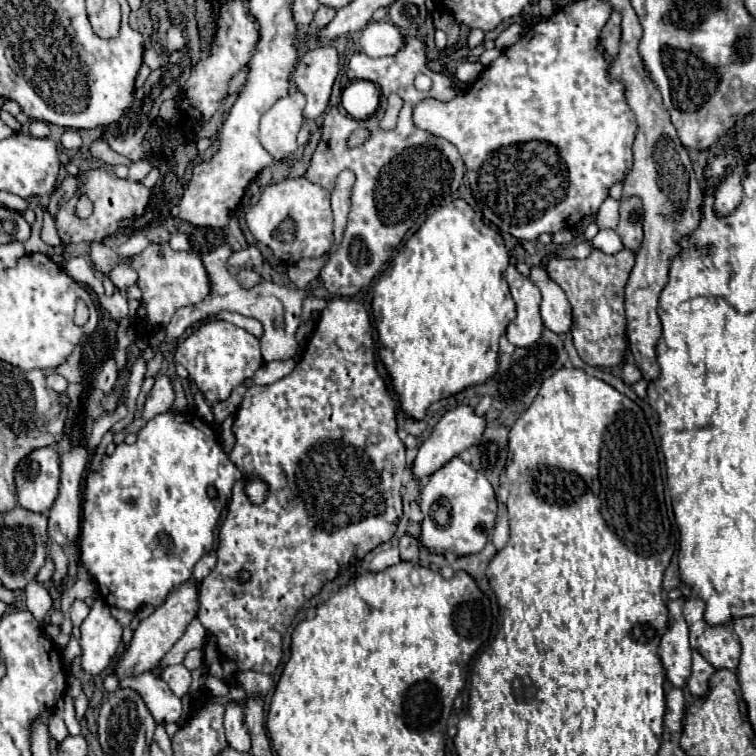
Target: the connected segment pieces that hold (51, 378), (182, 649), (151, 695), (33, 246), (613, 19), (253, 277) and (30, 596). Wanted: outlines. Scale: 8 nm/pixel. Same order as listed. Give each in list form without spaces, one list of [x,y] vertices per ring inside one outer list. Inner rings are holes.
[[[49,371],[47,373],[47,385],[53,389],[53,391],[57,391],[57,393],[65,393],[65,389],[67,389],[67,379],[65,377],[61,377],[59,373],[53,373],[53,371]]]
[[[195,617],[195,619],[187,625],[183,637],[181,637],[181,639],[173,645],[173,649],[161,659],[161,663],[153,669],[153,673],[159,673],[159,669],[165,669],[165,667],[169,667],[169,665],[181,663],[187,651],[191,651],[191,649],[203,649],[203,647],[205,647],[205,641],[207,641],[207,631],[205,631],[205,627],[201,625],[201,621]]]
[[[143,673],[139,677],[127,677],[119,683],[119,687],[137,689],[151,711],[155,723],[177,723],[181,717],[181,699],[171,695],[169,685],[153,673]]]
[[[37,207],[35,213],[37,213],[37,219],[35,219],[35,223],[31,225],[31,237],[25,241],[25,251],[27,251],[27,253],[43,253],[43,255],[49,255],[49,257],[51,257],[51,255],[55,253],[55,249],[53,249],[51,245],[43,243],[41,237],[39,237],[39,233],[41,233],[41,221],[43,221],[43,211],[41,211],[41,207]]]
[[[613,11],[607,25],[603,27],[601,45],[611,57],[615,57],[617,49],[619,49],[619,41],[621,41],[621,15],[617,11]]]
[[[241,269],[239,275],[237,275],[237,279],[241,281],[241,285],[245,285],[245,287],[253,287],[257,281],[261,281],[261,275],[255,273],[255,271],[251,271],[251,269]]]
[[[37,581],[27,585],[25,597],[27,597],[27,609],[35,615],[37,623],[39,623],[39,629],[41,629],[41,623],[43,623],[47,611],[51,609],[51,597],[49,597],[47,589]]]

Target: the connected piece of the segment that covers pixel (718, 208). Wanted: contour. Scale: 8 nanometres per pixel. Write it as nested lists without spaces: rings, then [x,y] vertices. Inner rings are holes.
[[[727,175],[725,179],[721,179],[713,191],[713,211],[717,217],[725,217],[731,215],[737,205],[743,199],[743,189],[741,189],[741,177],[739,175]]]

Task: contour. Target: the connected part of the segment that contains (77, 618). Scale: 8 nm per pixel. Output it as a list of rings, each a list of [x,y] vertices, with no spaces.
[[[75,599],[73,603],[71,603],[71,619],[73,619],[73,625],[75,625],[75,633],[77,633],[77,629],[79,629],[79,625],[81,625],[81,621],[87,617],[87,613],[89,613],[89,607],[83,603],[83,601],[79,601],[79,599]]]

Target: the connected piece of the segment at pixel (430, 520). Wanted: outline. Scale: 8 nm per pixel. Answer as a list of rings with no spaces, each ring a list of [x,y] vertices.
[[[453,457],[429,477],[421,489],[419,505],[423,511],[421,545],[437,555],[445,555],[447,551],[459,557],[479,553],[493,531],[497,515],[497,499],[491,483],[459,457]]]

